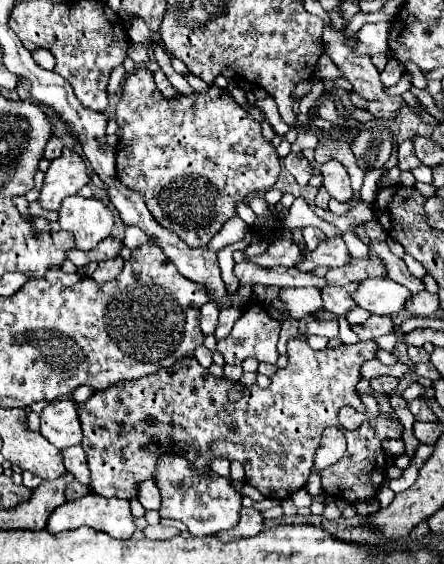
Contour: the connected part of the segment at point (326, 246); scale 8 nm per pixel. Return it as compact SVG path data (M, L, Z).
M335 236L331 240L323 240L317 250L313 252L305 250L297 268L303 272L311 272L317 266L327 266L327 268L339 268L345 266L351 260L351 254L347 252L347 246L341 236Z

